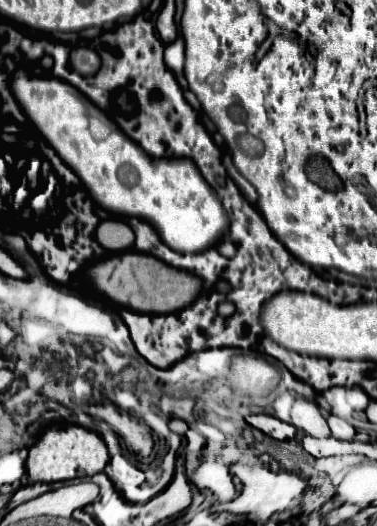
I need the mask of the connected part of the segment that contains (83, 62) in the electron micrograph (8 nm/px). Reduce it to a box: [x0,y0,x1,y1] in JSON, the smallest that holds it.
[71,48,101,74]

